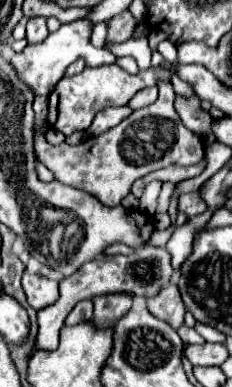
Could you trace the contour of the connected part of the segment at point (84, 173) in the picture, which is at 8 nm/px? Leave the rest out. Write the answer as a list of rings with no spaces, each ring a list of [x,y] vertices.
[[[162,79],[158,85],[160,97],[152,105],[134,111],[114,129],[108,129],[98,137],[88,137],[78,145],[62,143],[54,147],[46,141],[44,133],[36,133],[34,147],[38,159],[54,173],[56,181],[88,191],[108,207],[120,205],[120,201],[130,193],[132,183],[150,171],[168,165],[196,165],[196,161],[204,159],[204,143],[180,121],[174,109],[172,85]]]

